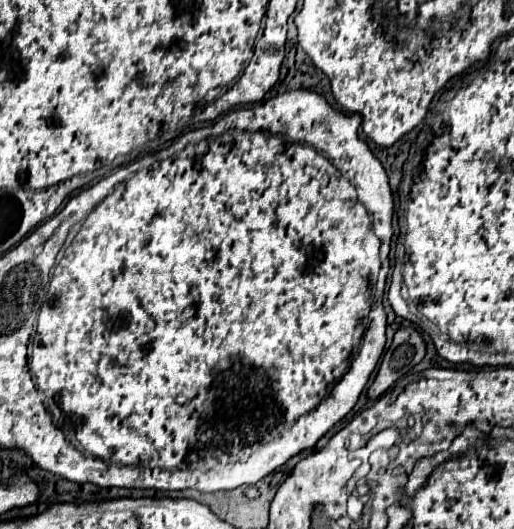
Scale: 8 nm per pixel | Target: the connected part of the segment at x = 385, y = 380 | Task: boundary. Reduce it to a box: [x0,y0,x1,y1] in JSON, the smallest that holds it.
[369,327,425,399]

